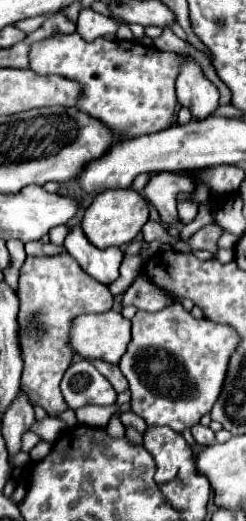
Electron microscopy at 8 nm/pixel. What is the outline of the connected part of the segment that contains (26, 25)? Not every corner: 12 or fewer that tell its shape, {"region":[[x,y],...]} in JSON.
{"region":[[48,16],[28,18],[16,26],[30,34],[34,32]]}

